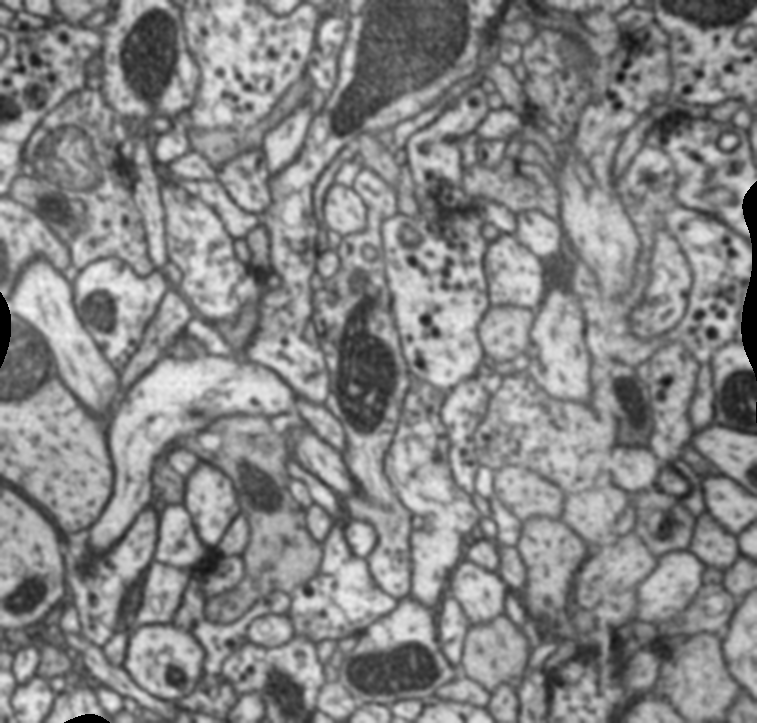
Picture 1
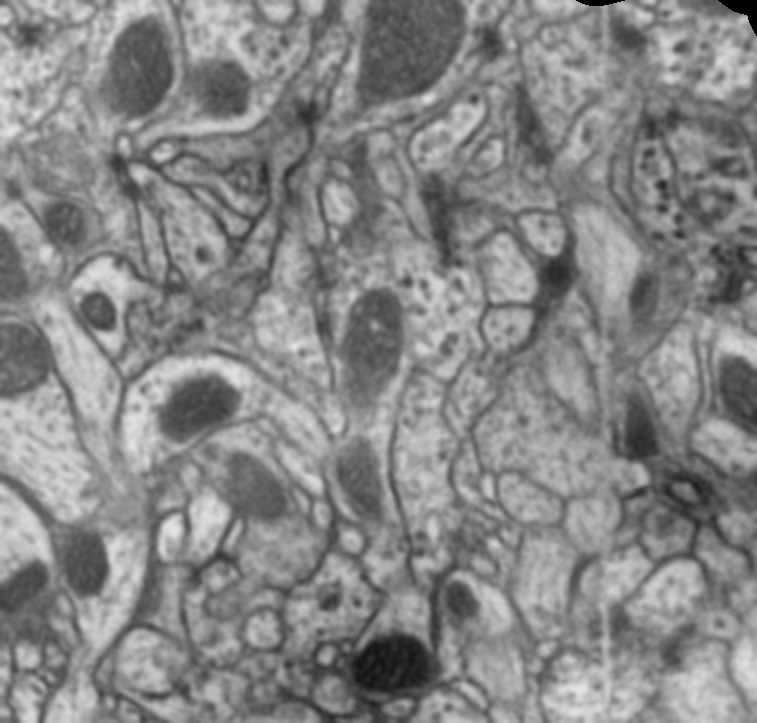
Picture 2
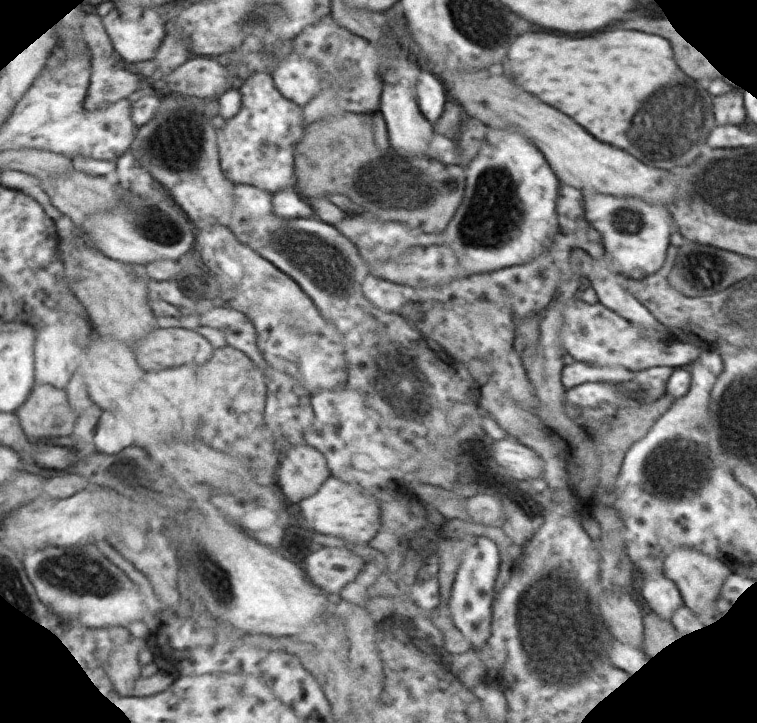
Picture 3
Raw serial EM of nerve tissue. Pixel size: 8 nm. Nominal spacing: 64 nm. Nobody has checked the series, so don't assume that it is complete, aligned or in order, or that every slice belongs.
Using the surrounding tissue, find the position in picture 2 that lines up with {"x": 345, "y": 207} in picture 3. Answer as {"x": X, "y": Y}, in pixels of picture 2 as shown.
{"x": 305, "y": 502}

